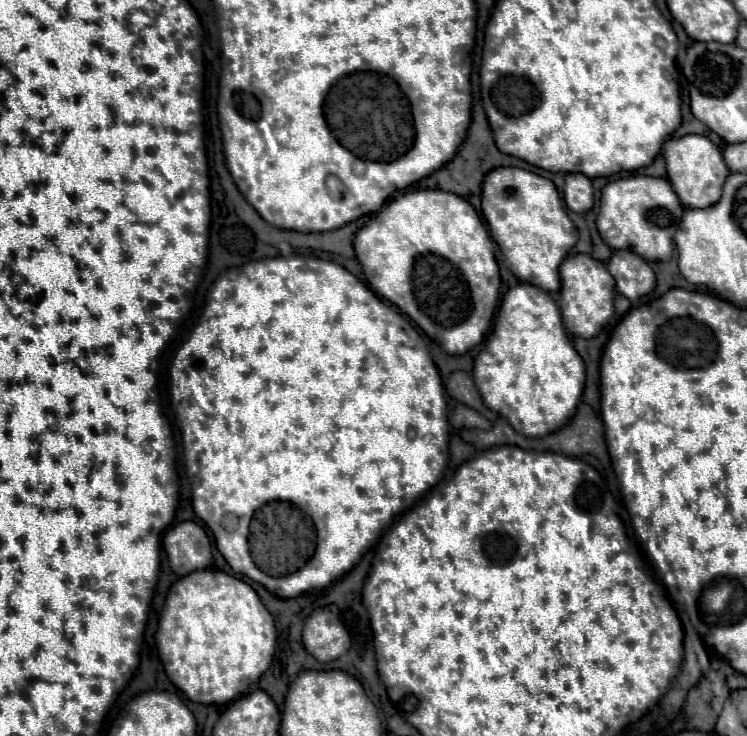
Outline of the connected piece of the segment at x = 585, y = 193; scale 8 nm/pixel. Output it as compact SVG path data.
M568 173L564 183L564 201L570 211L586 213L594 205L594 191L592 183L582 173Z

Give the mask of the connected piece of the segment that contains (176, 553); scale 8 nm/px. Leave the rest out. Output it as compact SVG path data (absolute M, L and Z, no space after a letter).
M184 521L164 535L164 549L176 575L188 575L212 565L212 541L194 521Z

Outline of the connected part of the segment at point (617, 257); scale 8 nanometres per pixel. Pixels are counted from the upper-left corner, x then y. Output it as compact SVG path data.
M628 249L614 251L606 267L616 281L618 293L622 293L628 299L638 299L642 295L648 295L656 285L652 267L646 261L642 261L642 257L630 253Z

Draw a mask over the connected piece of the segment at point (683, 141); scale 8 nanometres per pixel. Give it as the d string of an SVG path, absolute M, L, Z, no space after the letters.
M684 135L678 139L668 139L664 143L664 159L668 169L668 179L672 189L678 193L678 199L684 207L710 207L720 199L722 185L730 175L720 147L702 135Z

